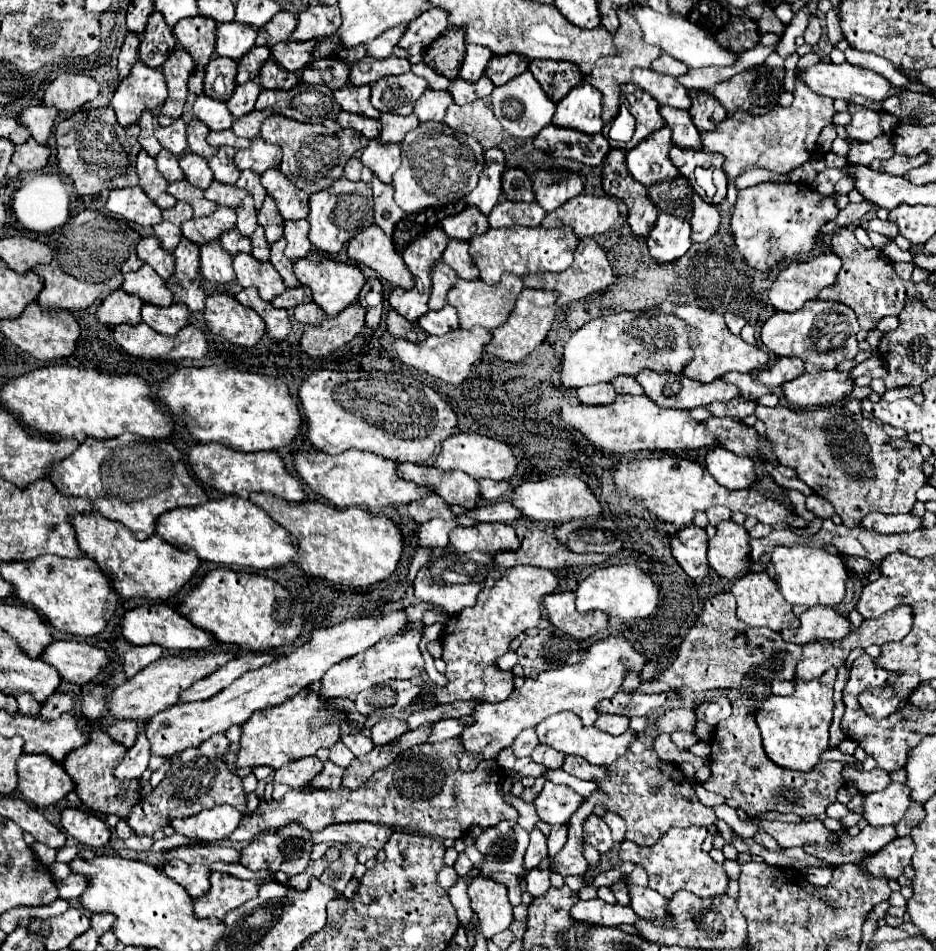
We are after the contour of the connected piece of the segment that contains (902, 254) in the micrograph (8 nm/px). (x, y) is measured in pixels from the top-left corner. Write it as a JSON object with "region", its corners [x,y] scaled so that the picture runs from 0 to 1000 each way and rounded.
{"region":[[[950,254],[950,257],[943,261],[943,265],[946,265],[954,275],[975,275],[975,271],[978,271],[975,265],[963,263],[956,254]]]}

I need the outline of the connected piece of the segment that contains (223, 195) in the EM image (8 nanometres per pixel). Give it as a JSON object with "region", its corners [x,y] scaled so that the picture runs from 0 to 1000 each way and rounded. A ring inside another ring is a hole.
{"region":[[[228,189],[225,196],[219,200],[221,210],[228,210],[228,212],[238,215],[238,217],[247,217],[247,219],[253,219],[262,206],[264,206],[264,200],[253,198],[251,193],[238,193],[232,189]]]}

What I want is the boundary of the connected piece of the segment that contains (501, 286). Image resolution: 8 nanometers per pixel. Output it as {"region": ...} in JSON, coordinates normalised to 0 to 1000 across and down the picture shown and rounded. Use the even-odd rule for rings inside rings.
{"region":[[[537,288],[535,297],[531,301],[522,301],[514,292],[510,292],[510,294],[488,292],[486,299],[482,301],[482,305],[478,307],[478,320],[488,324],[493,345],[516,343],[520,347],[529,347],[529,345],[533,345],[540,339],[540,334],[546,328],[546,322],[550,320],[550,313],[552,313],[552,309],[557,305],[559,305],[559,297],[550,288]]]}

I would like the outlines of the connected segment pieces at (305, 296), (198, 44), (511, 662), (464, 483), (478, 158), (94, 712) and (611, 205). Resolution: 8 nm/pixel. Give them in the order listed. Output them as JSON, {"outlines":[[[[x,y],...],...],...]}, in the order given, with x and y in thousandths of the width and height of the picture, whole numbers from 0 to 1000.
{"outlines":[[[[317,301],[317,303],[307,303],[290,320],[296,324],[315,324],[326,318],[332,318],[332,305],[328,301]]],[[[221,17],[196,19],[185,29],[185,36],[189,38],[191,46],[208,63],[208,76],[202,82],[202,95],[206,99],[215,99],[217,97],[219,72],[225,65],[225,59],[230,55],[230,32],[232,32],[232,23],[228,19],[221,19]]],[[[542,686],[540,690],[535,690],[535,692],[531,694],[531,702],[537,705],[537,707],[546,707],[550,698],[552,698],[552,688],[550,688],[550,686]]],[[[428,488],[424,492],[426,503],[439,505],[448,511],[460,513],[467,522],[471,522],[480,532],[490,532],[495,536],[503,536],[512,528],[512,511],[510,505],[495,496],[475,496],[460,490],[446,488]]],[[[452,128],[433,141],[428,149],[431,170],[420,183],[422,212],[433,223],[448,223],[460,217],[473,217],[497,208],[512,191],[518,175],[518,156],[499,141],[482,137],[475,128]]],[[[104,719],[89,734],[87,747],[89,747],[89,753],[95,757],[95,778],[89,784],[84,784],[72,793],[72,797],[67,799],[67,808],[78,818],[84,839],[97,852],[136,860],[136,856],[140,854],[140,848],[149,843],[149,835],[146,835],[146,831],[131,831],[129,822],[123,818],[123,805],[129,801],[129,797],[134,793],[134,784],[123,780],[108,763],[108,753],[114,747],[114,730],[116,730],[116,723],[112,719]]],[[[619,204],[595,221],[584,223],[578,236],[582,240],[610,238],[616,250],[634,250],[646,246],[659,233],[659,229],[661,219],[655,208]]]]}

